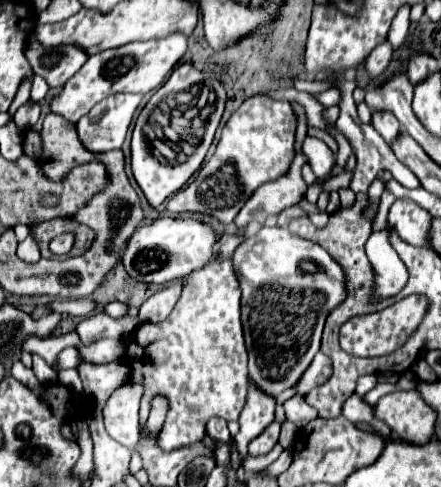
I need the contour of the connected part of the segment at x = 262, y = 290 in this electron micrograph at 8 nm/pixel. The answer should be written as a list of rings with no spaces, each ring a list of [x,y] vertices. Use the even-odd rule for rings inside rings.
[[[260,228],[254,236],[238,244],[232,256],[234,272],[240,282],[240,310],[242,310],[242,328],[248,348],[248,368],[250,378],[268,394],[278,396],[286,388],[298,384],[312,358],[320,350],[322,328],[332,306],[338,306],[344,300],[344,272],[332,258],[314,242],[304,240],[296,234],[290,234],[288,228]]]

